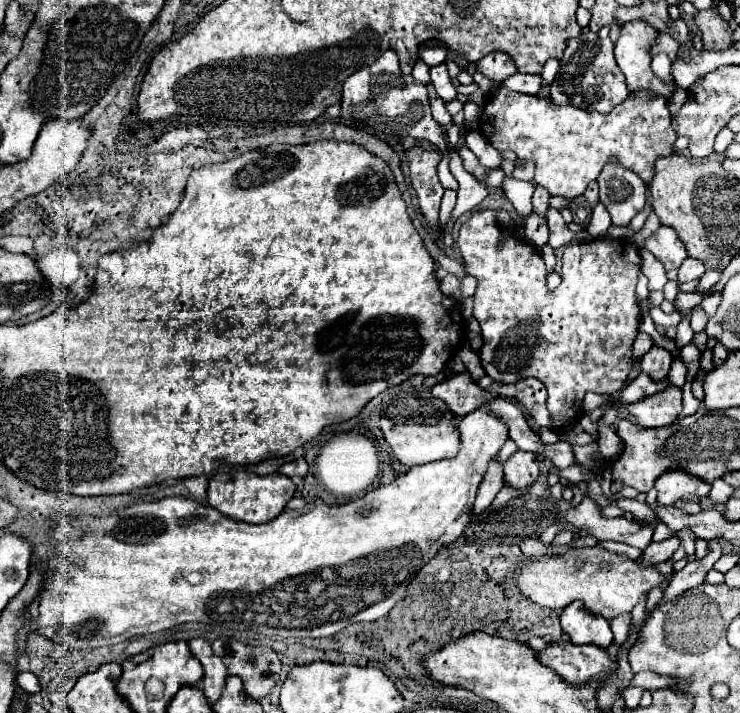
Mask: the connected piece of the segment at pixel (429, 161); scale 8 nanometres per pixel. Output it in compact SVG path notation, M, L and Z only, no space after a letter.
M409 147L405 155L411 173L411 187L415 189L419 201L419 211L433 229L439 229L439 205L445 189L439 183L437 165L443 159L443 153L425 147Z

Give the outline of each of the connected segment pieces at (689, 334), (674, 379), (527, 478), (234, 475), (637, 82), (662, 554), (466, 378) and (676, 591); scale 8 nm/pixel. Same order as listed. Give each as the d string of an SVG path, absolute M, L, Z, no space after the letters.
M682 315L681 321L677 325L677 335L675 337L676 347L680 350L685 345L692 342L694 333L690 328L690 320L687 316Z
M675 358L675 363L672 363L668 373L668 379L671 385L682 388L686 383L688 370L681 359Z
M515 451L505 461L505 485L513 489L523 489L533 485L539 475L539 461L537 455L527 451Z
M233 469L227 473L215 473L211 477L207 499L209 499L209 505L225 513L227 517L247 521L247 523L267 523L267 521L273 521L285 509L293 493L295 493L293 481L281 473L259 477L245 469Z
M629 21L621 27L621 35L615 41L615 59L617 59L621 73L625 75L627 89L631 95L645 93L649 97L663 97L663 99L669 99L673 95L673 87L667 85L663 79L659 79L651 71L651 47L657 43L657 35L659 35L659 31L653 29L645 21Z
M669 537L661 543L651 543L645 551L643 551L643 557L641 557L641 565L645 567L651 567L651 565L657 565L657 563L663 563L667 559L671 559L671 555L677 551L679 547L679 537Z
M467 371L463 373L455 373L451 377L447 377L445 381L437 383L431 393L437 397L437 399L443 399L449 409L463 417L467 413L471 413L473 409L477 407L483 407L485 401L493 401L495 399L495 393L487 393L483 391Z
M719 537L709 539L707 545L709 545L709 553L703 559L693 559L681 571L673 573L671 583L665 589L663 599L659 601L659 605L667 603L667 601L673 601L677 595L681 595L681 593L685 593L685 591L689 591L689 589L693 589L693 587L697 587L697 585L701 585L705 581L705 575L709 573L713 563L723 555L721 539Z

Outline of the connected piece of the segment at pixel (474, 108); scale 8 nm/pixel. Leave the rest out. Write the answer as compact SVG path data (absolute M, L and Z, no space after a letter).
M467 101L467 103L465 103L465 107L463 107L463 113L465 113L465 123L467 123L467 129L471 131L473 123L481 117L481 107L479 107L477 103L473 103L473 101Z

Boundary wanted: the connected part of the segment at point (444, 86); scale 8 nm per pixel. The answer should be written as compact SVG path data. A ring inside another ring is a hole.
M441 63L441 65L437 65L437 67L431 69L431 83L435 85L437 95L439 95L443 101L453 101L453 99L457 99L457 91L455 91L455 87L453 87L453 83L451 83L451 77L449 77L449 73L447 73L447 65L445 65L445 63Z

